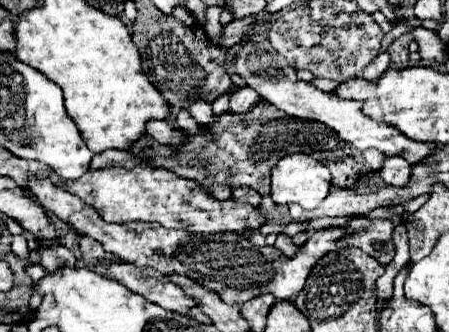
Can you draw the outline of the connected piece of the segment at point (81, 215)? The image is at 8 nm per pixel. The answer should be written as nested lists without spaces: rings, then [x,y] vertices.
[[[31,178],[25,186],[29,194],[37,198],[37,202],[53,212],[57,218],[67,222],[77,234],[91,236],[93,240],[101,242],[105,252],[111,252],[121,262],[129,262],[135,266],[151,266],[161,274],[183,274],[203,288],[217,292],[227,304],[243,304],[253,296],[273,294],[277,300],[295,300],[295,296],[303,290],[309,272],[317,266],[317,262],[329,254],[339,250],[337,242],[349,234],[345,228],[327,228],[317,230],[295,258],[285,258],[277,248],[263,246],[263,248],[249,248],[247,240],[241,236],[193,236],[181,230],[167,230],[147,222],[127,222],[127,224],[111,224],[105,222],[89,204],[81,198],[69,194],[61,186],[53,186],[49,178]]]

